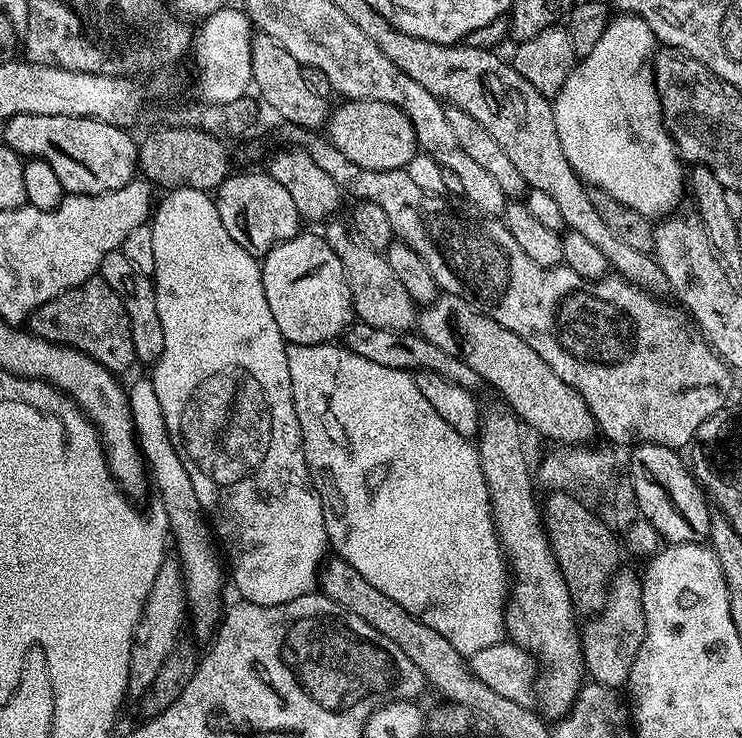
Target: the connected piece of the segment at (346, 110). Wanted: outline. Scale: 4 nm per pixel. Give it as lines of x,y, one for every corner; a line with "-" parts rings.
348,100
340,109
333,111
326,125
326,139
350,162
367,168
404,168
416,157
416,135
408,115
400,108
386,102
373,100

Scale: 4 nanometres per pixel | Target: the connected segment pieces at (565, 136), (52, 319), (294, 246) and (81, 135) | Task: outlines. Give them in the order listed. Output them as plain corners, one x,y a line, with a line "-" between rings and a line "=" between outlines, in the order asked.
627,14
613,15
609,19
602,38
598,38
598,42
594,42
590,54
579,57
576,67
572,69
572,73
566,78
562,90
552,100
552,109
554,110
554,126
558,126
558,142
562,142
562,154
566,154
566,162
578,173
585,185
610,194
610,198
630,206
630,210
638,210
638,214
649,218
667,218
679,209
676,207
679,206
680,199
683,196
685,199
686,168
681,161
680,153
676,150
676,144
668,134
668,129
664,127
664,115
660,109
660,95
656,90
656,75
652,69
657,51
657,38
650,30
650,26
646,26
646,22
642,22
640,16
629,16
=
93,278
58,294
50,302
38,306
26,321
27,331
49,340
52,344
63,344
65,348
77,348
82,354
94,358
106,370
121,374
131,364
137,363
134,338
130,334
130,318
122,298
106,281
=
304,230
286,242
275,244
263,257
260,273
262,274
262,286
266,290
266,302
270,302
270,311
274,314
274,322
278,322
278,330
282,330
284,339
288,344
326,344
343,337
348,325
353,323
354,309
352,306
352,295
350,294
350,286
344,273
344,267
338,258
338,254
334,254
334,250
330,250
330,246
324,241
323,235
316,233
315,236
314,233
=
18,114
3,125
3,143
21,158
45,160
58,174
65,193
73,196
97,196
129,184
138,172
138,144
128,128
119,128
91,116
51,116

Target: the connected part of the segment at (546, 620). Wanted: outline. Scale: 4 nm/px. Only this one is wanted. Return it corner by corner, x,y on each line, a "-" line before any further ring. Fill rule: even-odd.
497,402
497,404
492,404
483,409
480,418
480,431
478,433
478,451
480,453
480,465
484,471
484,477
486,478
486,484
488,486
488,493
492,499
492,517
496,523
496,531
500,534
500,546
504,550
504,554
507,563
510,565
510,572
514,579
510,584
510,591
508,594
508,603
504,606
504,630
507,639
518,645
519,648
524,648
531,656
536,657
539,668
538,675
536,677
536,695
534,697
535,703
538,705
539,711
543,713
549,721
556,722
561,718
568,715
568,711
572,709
572,703
576,701
576,695
580,693
580,689
586,680
586,669
584,667
584,649
582,647
582,636
578,631
578,624
576,628
576,620
578,621
578,613
572,606
572,599
568,593
568,587
566,582
562,578
560,573
560,568
556,564
556,558
552,555
552,548
548,545
548,538
544,530
544,525
542,523
542,512
538,507
538,500
536,504
536,496
532,493
532,472
528,469
528,456
524,453
524,436
520,433
520,428
522,429
522,421
507,404
503,402

